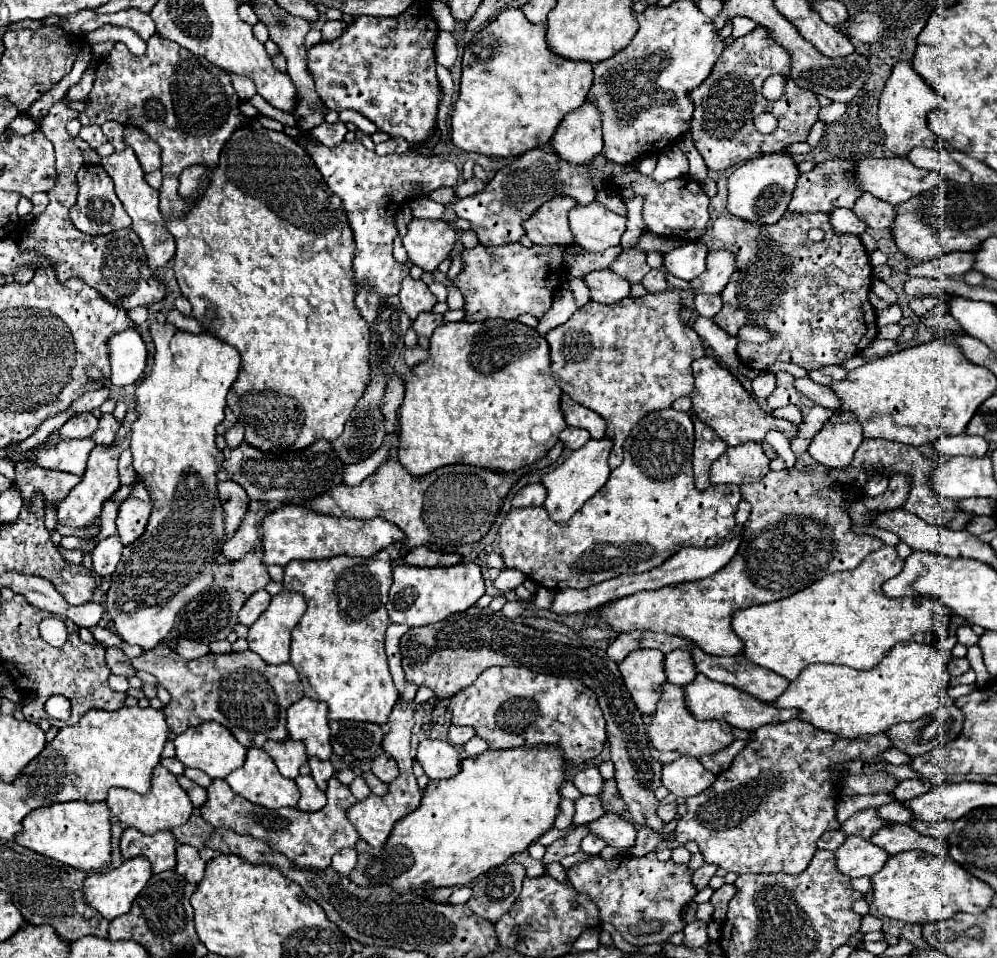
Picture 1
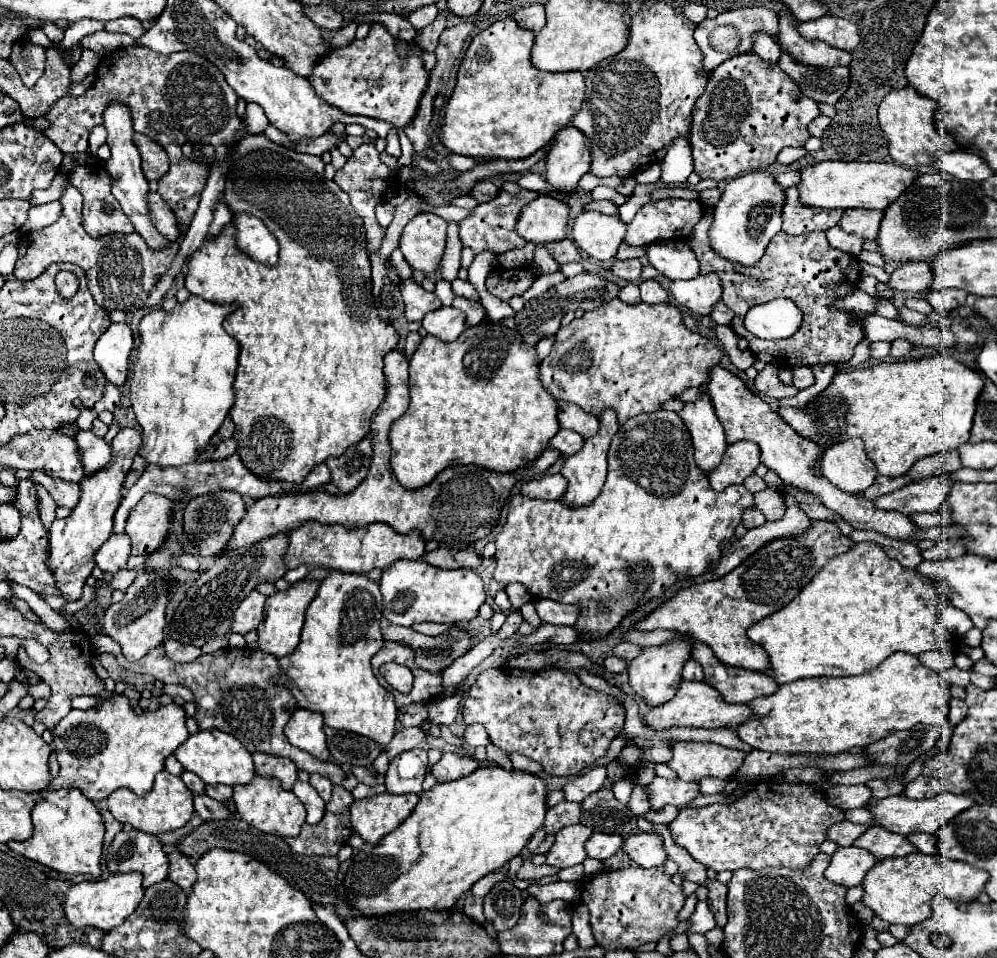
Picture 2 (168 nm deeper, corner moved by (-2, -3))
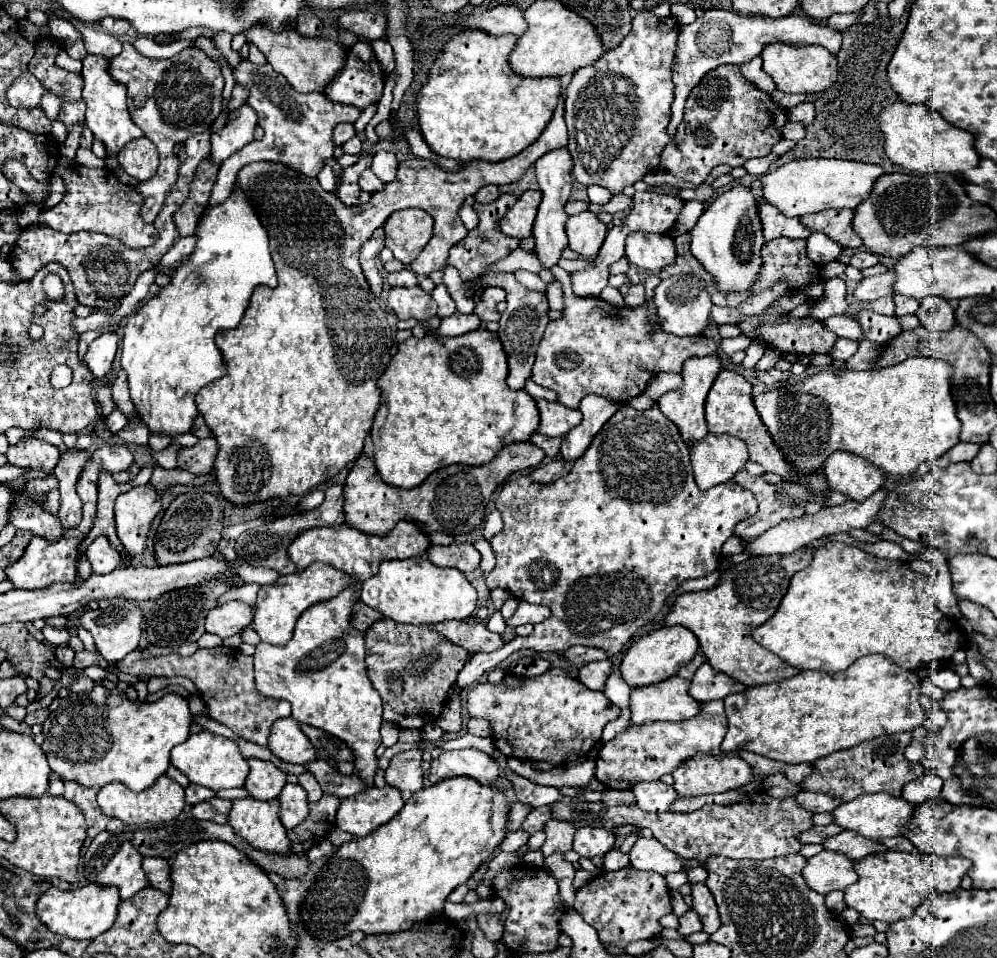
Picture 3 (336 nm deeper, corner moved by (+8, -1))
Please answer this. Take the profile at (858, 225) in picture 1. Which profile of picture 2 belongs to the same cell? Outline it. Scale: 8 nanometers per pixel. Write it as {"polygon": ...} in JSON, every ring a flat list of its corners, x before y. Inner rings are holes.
{"polygon":[[839,226,831,228,825,232,827,234,827,240,831,244,831,248,837,248,841,252,847,252,851,256,859,256,861,252,861,246,863,246,863,240,861,238,855,238,843,230,839,230]]}

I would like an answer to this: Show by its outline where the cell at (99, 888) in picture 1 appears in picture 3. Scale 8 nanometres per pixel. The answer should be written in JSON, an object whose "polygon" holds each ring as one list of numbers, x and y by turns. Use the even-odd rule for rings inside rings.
{"polygon":[[93,882,77,890,49,888,37,902,37,916,55,934,75,938,75,940,93,940,95,936,103,934,109,926,113,926,119,902,121,896,117,888,101,888,99,884]]}

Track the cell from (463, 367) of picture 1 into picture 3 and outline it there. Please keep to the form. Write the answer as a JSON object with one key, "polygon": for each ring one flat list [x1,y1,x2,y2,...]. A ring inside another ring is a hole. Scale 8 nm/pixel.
{"polygon":[[477,328,473,332,467,332,463,336,455,336,455,338,433,338,431,334,425,334,423,338,407,338,403,344,399,344,397,354,393,356,393,360,389,362,389,368,383,372,379,388,381,388,381,408,375,416,373,428,371,428,371,438,375,442,375,466,381,474,381,478,397,488,411,488,411,486,419,486,431,472,443,468,443,466,451,466,451,464,471,464,471,466,481,466,491,462,497,452,513,442,529,442,531,434,537,432,539,428,539,412,537,412,537,404,535,400,525,392,525,390,509,390,509,386,505,384,505,376,509,376,509,366,505,364,505,352,501,348,501,340,495,332,489,332,485,328]]}

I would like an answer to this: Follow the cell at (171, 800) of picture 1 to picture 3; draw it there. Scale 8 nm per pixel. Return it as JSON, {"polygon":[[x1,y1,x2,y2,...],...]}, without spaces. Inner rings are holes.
{"polygon":[[167,774,159,776,155,780,153,786,149,786,147,790,143,792,133,792,129,788,125,788,123,784,119,782,111,782,107,786,103,786,97,794,97,802,101,806,101,810,111,816,111,818,119,818,123,820,125,824,131,824,131,826,137,826,137,824,147,824,147,822,169,822,173,818,177,818,183,808,185,808,185,794,183,794,183,788,171,780]]}

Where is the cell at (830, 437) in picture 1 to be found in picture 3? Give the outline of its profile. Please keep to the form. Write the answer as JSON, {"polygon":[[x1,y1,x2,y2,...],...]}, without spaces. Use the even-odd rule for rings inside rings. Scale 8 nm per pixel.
{"polygon":[[833,452,833,454,825,460,825,464,823,464,823,472,825,472,827,480,829,480,829,486,831,486,833,490,839,490,839,492,847,494,851,500,865,500,865,498,869,498,877,488,883,488,883,484,885,484,883,472,881,472,877,466,873,466,873,464,869,464,867,460,863,460,861,456,849,454,849,452]]}

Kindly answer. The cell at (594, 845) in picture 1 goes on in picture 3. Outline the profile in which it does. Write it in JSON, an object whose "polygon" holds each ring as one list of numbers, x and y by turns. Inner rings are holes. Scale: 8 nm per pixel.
{"polygon":[[579,828,575,834,575,842,573,842,573,850,575,852,583,852,583,858,593,858,597,854,589,854,589,852,603,852,607,854,609,850,613,850,615,846,615,834,605,830,605,828]]}

